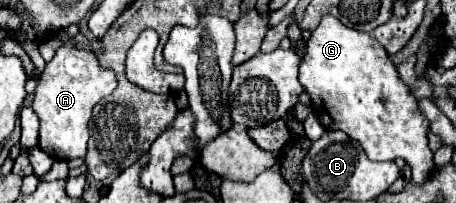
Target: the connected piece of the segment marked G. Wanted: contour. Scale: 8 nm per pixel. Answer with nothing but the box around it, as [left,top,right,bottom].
[300,16,434,186]

